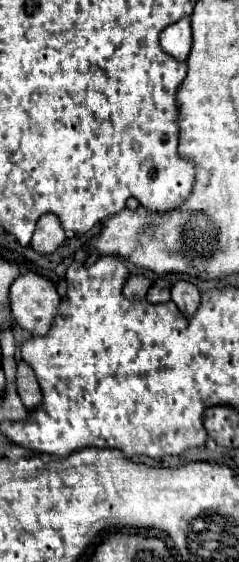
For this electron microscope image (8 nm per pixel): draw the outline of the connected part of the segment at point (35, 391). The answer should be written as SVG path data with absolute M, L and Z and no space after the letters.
M20 361L16 377L18 377L18 395L20 395L22 403L24 403L24 407L28 409L28 413L36 411L40 407L42 393L40 393L40 387L38 387L34 371L24 361Z

